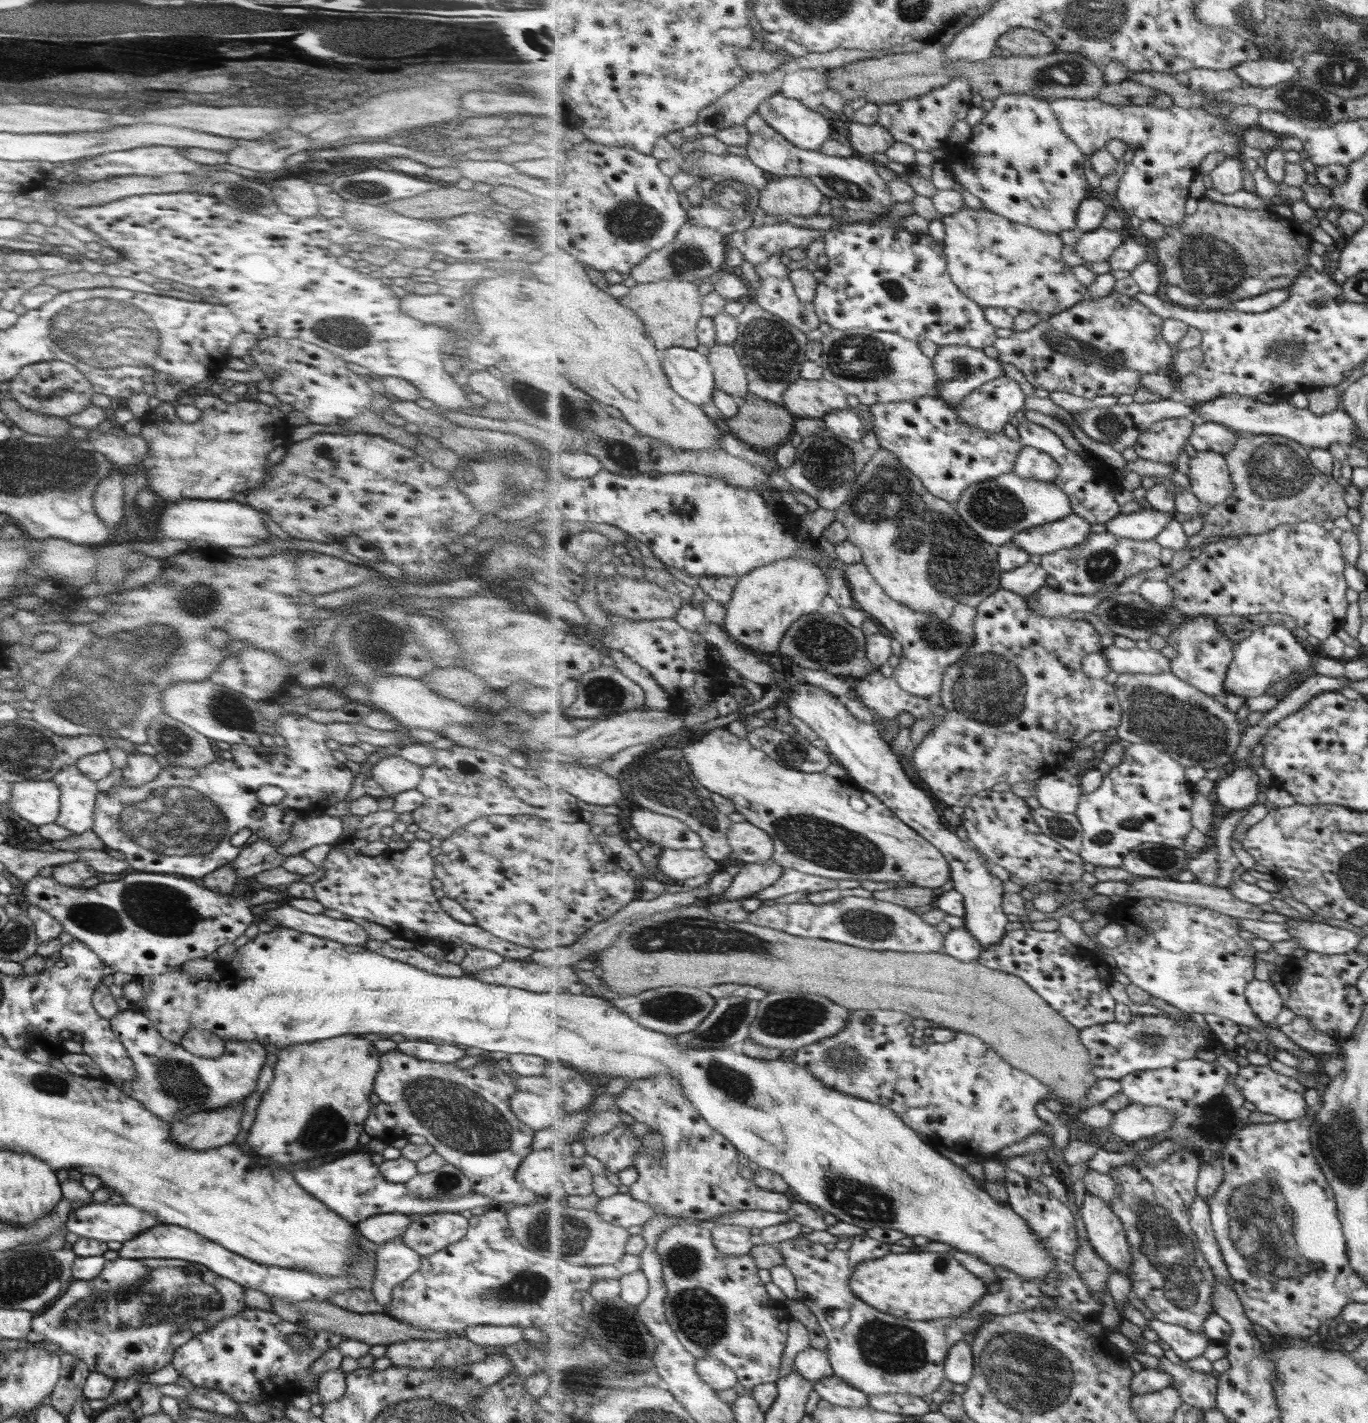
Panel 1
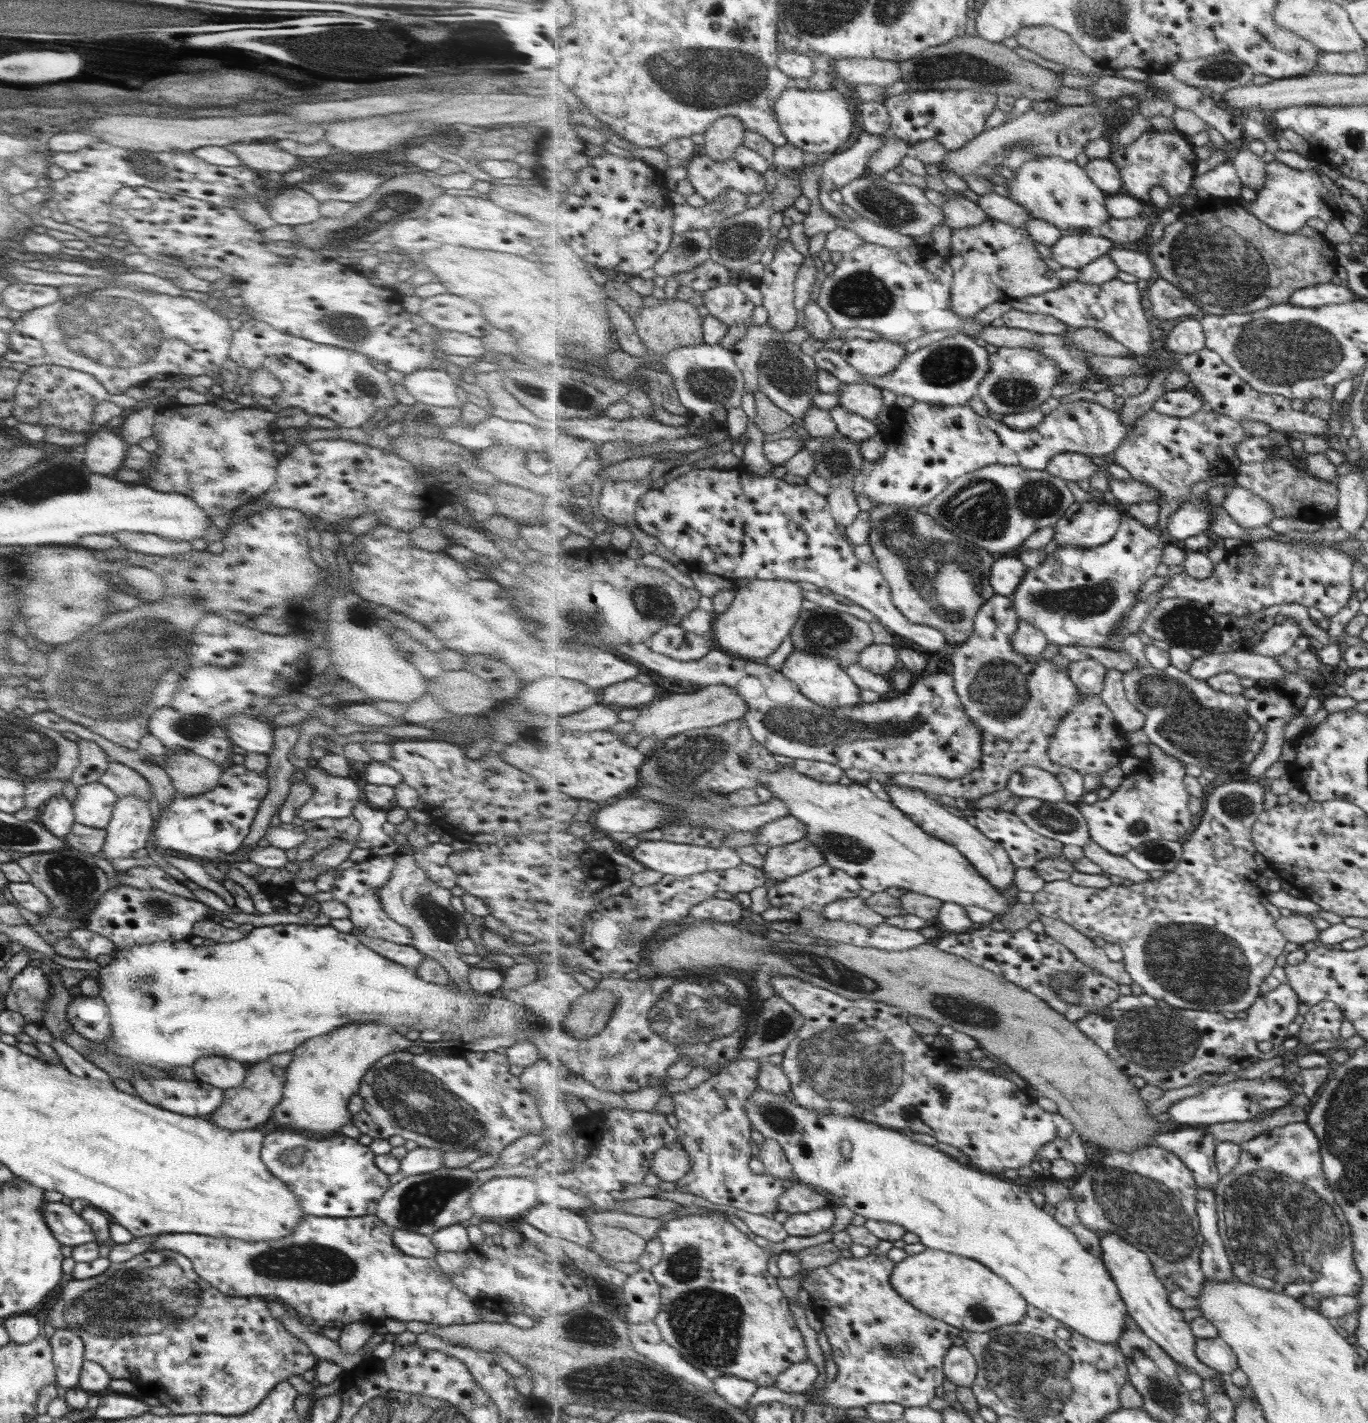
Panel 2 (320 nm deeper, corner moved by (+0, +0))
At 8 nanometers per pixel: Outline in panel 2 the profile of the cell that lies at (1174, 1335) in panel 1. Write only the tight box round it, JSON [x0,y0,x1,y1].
[1196,1336,1240,1373]

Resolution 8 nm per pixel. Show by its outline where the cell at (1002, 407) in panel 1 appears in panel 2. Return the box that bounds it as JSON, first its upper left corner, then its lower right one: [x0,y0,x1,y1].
[978,347,1060,415]

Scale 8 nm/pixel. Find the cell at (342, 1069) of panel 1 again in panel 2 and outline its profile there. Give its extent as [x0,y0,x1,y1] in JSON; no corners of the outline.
[271,1022,414,1134]

